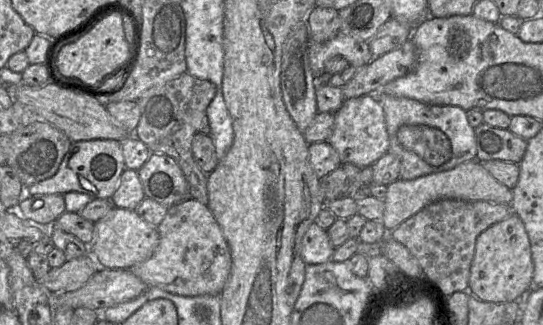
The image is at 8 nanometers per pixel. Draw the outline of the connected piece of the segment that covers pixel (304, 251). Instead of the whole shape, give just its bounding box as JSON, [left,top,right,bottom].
[301,222,335,264]

